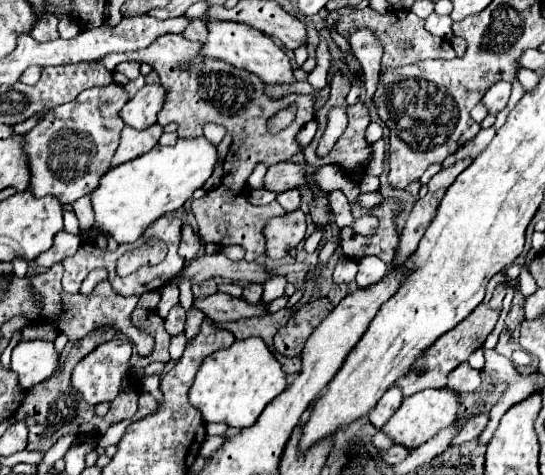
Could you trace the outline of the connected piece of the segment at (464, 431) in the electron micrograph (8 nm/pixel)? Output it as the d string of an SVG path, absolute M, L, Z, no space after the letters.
M472 415L472 417L468 417L468 419L464 421L464 425L460 427L460 431L456 433L456 437L452 439L452 443L454 443L454 445L460 445L460 443L464 443L464 441L476 439L476 437L484 431L486 423L488 423L488 415Z

